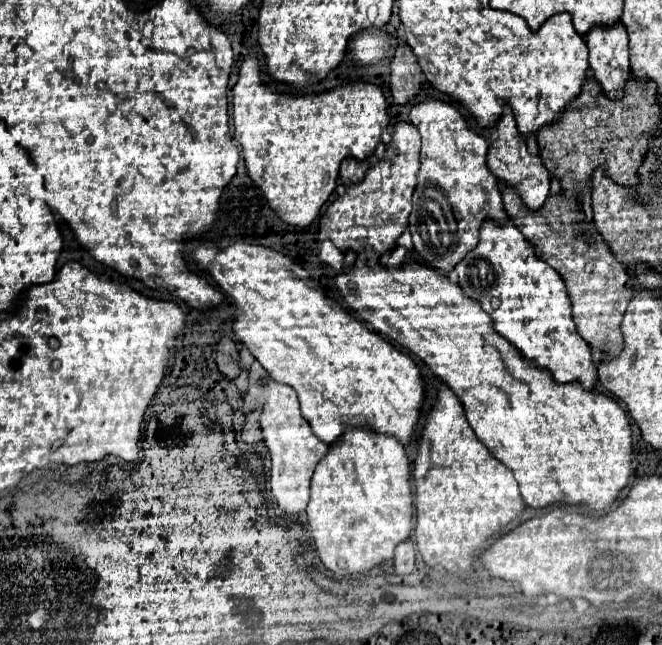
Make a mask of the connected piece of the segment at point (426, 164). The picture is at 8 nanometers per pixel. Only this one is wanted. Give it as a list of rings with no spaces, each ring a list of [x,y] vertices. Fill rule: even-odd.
[[[428,99],[412,107],[410,123],[416,125],[422,135],[422,167],[414,189],[408,231],[412,233],[414,251],[426,267],[452,271],[452,267],[456,267],[456,263],[476,247],[480,225],[486,219],[496,223],[508,221],[500,181],[486,165],[488,145],[484,137],[468,129],[454,105]],[[446,203],[452,213],[446,213]]]

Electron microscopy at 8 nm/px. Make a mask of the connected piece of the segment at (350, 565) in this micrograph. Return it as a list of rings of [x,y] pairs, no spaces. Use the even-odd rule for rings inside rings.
[[[350,427],[328,455],[318,463],[312,477],[312,497],[308,503],[308,523],[316,553],[324,567],[332,573],[358,575],[366,573],[384,561],[394,559],[398,543],[406,541],[412,531],[412,489],[410,489],[410,461],[404,447],[394,437],[374,433],[366,427]]]

